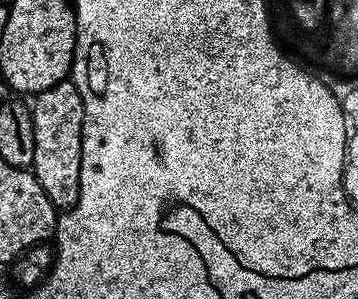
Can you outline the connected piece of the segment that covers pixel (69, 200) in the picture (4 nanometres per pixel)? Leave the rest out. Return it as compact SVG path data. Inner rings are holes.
M72 80L47 88L32 99L35 128L35 160L32 172L43 192L58 211L70 210L79 200L79 168L81 167L81 133L83 132L83 96Z

